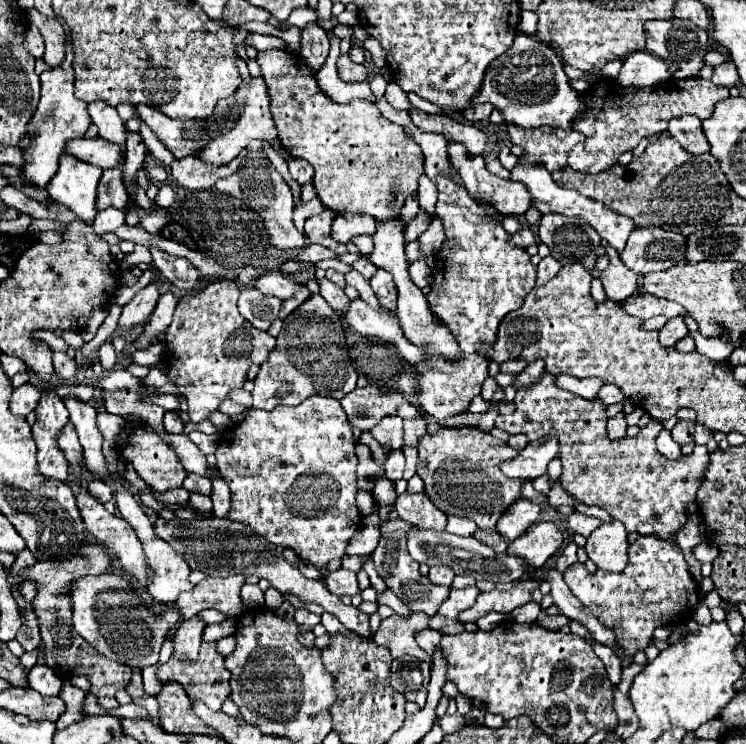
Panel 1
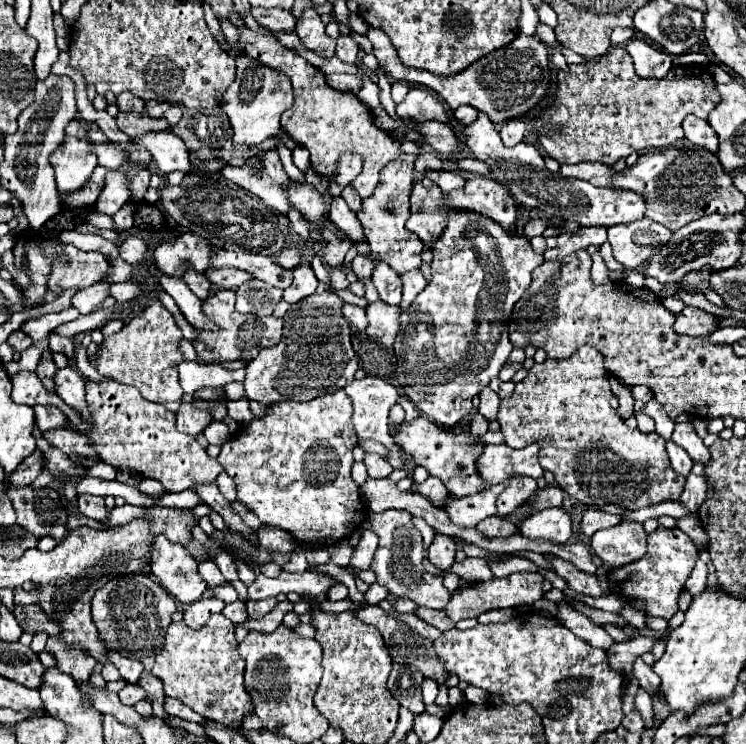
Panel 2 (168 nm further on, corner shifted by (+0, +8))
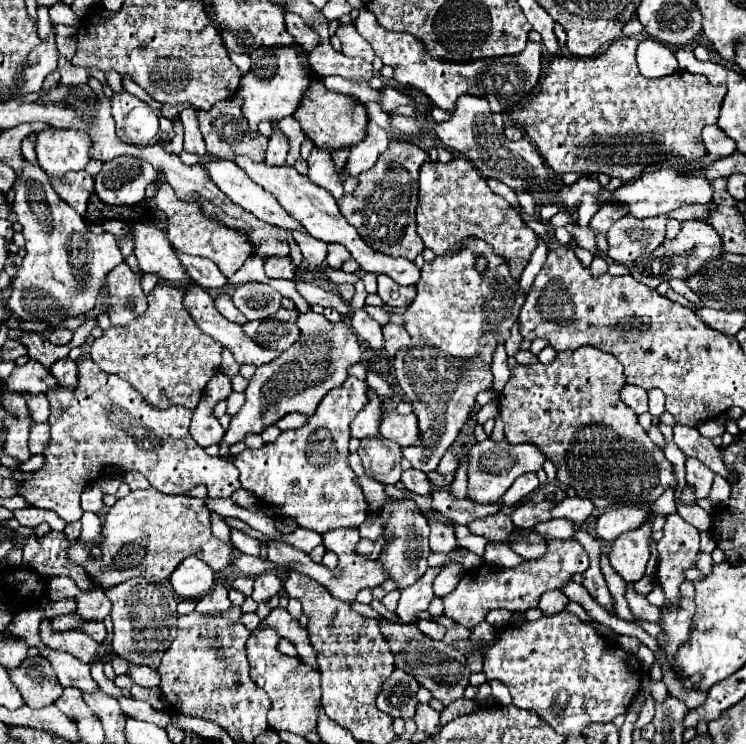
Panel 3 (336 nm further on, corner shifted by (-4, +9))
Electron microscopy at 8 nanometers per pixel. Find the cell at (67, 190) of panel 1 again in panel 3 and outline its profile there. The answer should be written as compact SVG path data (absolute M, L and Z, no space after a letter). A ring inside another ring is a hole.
M48 127L36 133L36 155L40 167L52 175L60 177L68 171L82 171L90 151L90 137L74 129Z

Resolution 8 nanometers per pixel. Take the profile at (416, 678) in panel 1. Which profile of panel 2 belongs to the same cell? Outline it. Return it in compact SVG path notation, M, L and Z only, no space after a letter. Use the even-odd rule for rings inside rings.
M394 664L388 686L390 686L390 692L398 698L402 706L406 706L414 714L422 714L424 712L422 682L424 682L424 676L414 666Z

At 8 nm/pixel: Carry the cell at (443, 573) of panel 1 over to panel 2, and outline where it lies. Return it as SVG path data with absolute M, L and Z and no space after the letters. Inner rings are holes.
M436 534L428 548L428 560L442 572L448 572L450 566L454 564L454 552L456 552L456 544L452 542L452 538Z

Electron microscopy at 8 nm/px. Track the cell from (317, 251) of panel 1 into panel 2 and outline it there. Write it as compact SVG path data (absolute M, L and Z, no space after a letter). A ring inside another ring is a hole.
M284 246L278 254L276 254L276 264L280 264L286 270L292 270L300 264L302 260L302 250L298 246Z

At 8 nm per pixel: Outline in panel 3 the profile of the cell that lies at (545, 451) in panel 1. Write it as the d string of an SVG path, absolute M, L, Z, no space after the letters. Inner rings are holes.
M486 439L476 443L468 451L468 499L474 503L498 503L508 487L524 473L538 471L544 463L544 455L534 445L510 445L508 441Z

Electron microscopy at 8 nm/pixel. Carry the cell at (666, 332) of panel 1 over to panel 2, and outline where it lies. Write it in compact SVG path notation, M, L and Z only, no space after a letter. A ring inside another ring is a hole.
M686 306L680 314L676 314L676 322L674 322L674 332L682 334L682 336L706 336L708 332L716 330L718 320L694 306Z

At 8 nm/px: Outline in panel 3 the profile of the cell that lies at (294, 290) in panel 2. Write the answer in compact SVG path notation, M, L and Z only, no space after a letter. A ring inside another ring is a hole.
M292 233L292 237L298 243L304 259L308 261L310 271L316 271L326 259L326 243L314 239L312 235L304 235L304 233Z

